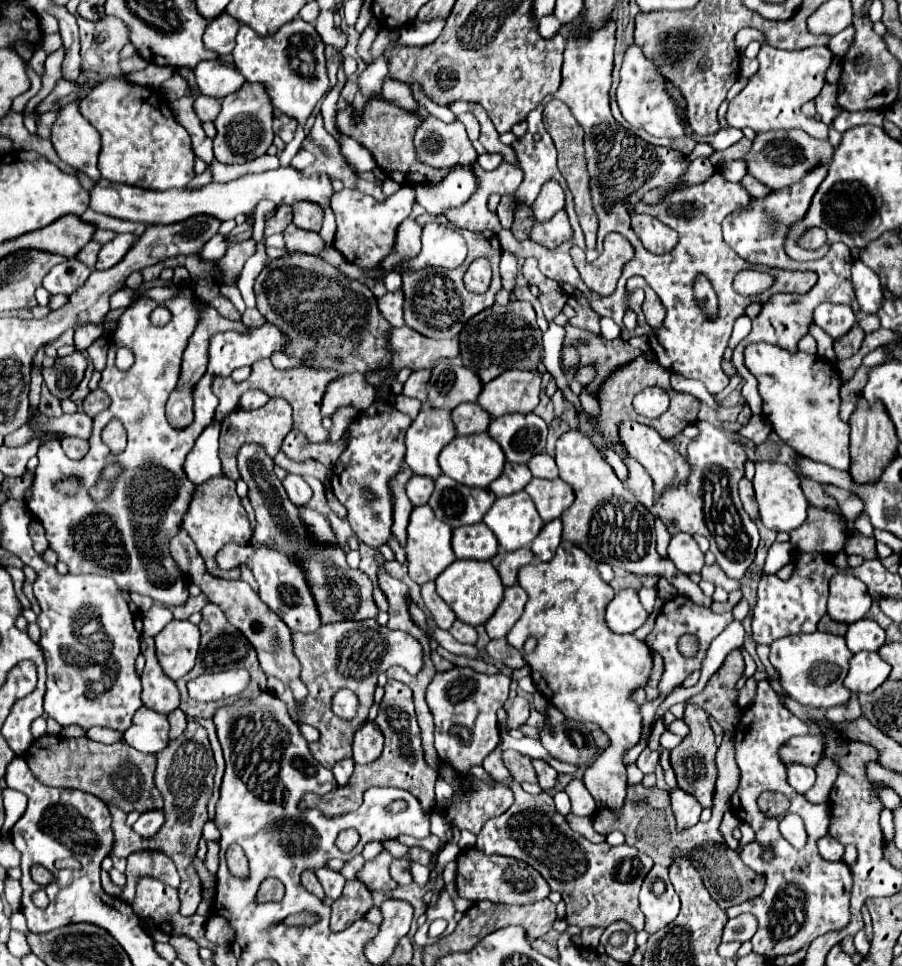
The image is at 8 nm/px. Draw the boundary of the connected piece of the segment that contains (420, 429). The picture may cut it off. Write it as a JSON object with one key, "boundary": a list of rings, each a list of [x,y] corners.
{"boundary":[[[422,407],[410,429],[406,431],[406,457],[404,463],[414,475],[436,479],[442,475],[438,455],[444,445],[456,437],[450,413],[444,409]]]}

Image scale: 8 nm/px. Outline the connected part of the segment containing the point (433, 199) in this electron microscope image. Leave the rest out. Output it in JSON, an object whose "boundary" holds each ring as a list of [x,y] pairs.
{"boundary":[[[454,165],[434,185],[414,185],[416,201],[430,215],[444,215],[446,209],[464,205],[478,189],[478,177],[472,165]]]}

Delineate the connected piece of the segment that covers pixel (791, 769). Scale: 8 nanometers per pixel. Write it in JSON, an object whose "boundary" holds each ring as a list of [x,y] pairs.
{"boundary":[[[792,763],[788,765],[788,783],[798,791],[798,793],[806,793],[812,785],[814,785],[814,769],[812,767],[806,767],[806,765],[798,765],[798,763]]]}

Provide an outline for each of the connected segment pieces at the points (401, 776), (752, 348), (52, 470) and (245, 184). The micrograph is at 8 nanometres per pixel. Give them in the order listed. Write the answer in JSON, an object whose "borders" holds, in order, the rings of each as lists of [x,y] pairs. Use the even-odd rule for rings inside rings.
{"borders":[[[[388,679],[384,691],[386,693],[380,703],[378,717],[376,717],[376,723],[382,729],[382,735],[386,739],[384,751],[376,761],[366,763],[366,765],[356,765],[352,777],[348,779],[348,783],[344,787],[338,787],[322,797],[322,801],[318,803],[318,809],[326,817],[340,817],[340,815],[354,811],[362,803],[364,791],[374,785],[376,787],[402,787],[402,789],[410,791],[422,803],[422,807],[426,811],[430,811],[436,805],[434,783],[436,783],[438,773],[432,771],[424,761],[424,753],[420,747],[420,729],[416,723],[416,713],[414,713],[414,703],[412,703],[412,691],[410,691],[410,687],[406,687],[404,683],[400,683],[396,679]]],[[[752,343],[744,349],[746,367],[758,377],[758,389],[764,401],[764,417],[772,423],[778,437],[802,457],[822,461],[834,469],[850,469],[848,435],[850,427],[838,417],[840,377],[828,361],[818,355],[790,355],[768,343]]],[[[182,287],[180,295],[166,301],[174,321],[164,327],[154,327],[150,323],[150,313],[154,307],[156,301],[138,297],[118,317],[116,329],[110,333],[108,363],[100,379],[100,389],[110,395],[112,405],[92,421],[90,451],[84,459],[74,461],[66,459],[60,441],[46,441],[38,449],[38,467],[32,485],[32,499],[28,505],[30,513],[46,529],[50,549],[56,551],[58,559],[68,565],[70,573],[106,575],[112,577],[124,591],[148,595],[154,601],[172,607],[186,603],[188,583],[170,557],[168,543],[170,537],[178,533],[182,517],[190,505],[190,497],[196,489],[196,485],[184,473],[184,459],[198,435],[214,419],[218,399],[210,387],[212,377],[230,375],[236,367],[252,365],[258,359],[270,359],[274,353],[284,353],[284,347],[290,343],[290,339],[286,333],[282,333],[282,329],[278,329],[278,325],[270,321],[260,327],[250,327],[246,333],[216,333],[210,339],[208,369],[192,389],[194,423],[186,429],[172,429],[166,421],[164,405],[178,385],[182,353],[194,333],[194,325],[198,325],[202,299],[194,295],[192,287]],[[118,347],[126,347],[134,353],[136,361],[128,371],[120,371],[114,365]],[[112,417],[118,417],[128,433],[128,447],[120,455],[110,453],[110,449],[100,439],[104,425]],[[110,463],[118,463],[122,471],[114,479],[110,495],[102,501],[94,501],[90,497],[90,489],[98,483],[102,469]],[[68,475],[82,477],[82,487],[74,497],[66,497],[52,487],[54,481]]],[[[280,167],[274,171],[266,171],[266,173],[238,177],[228,183],[208,183],[196,191],[188,191],[188,189],[148,191],[142,187],[130,187],[122,183],[112,185],[110,181],[100,179],[90,191],[90,209],[110,215],[110,217],[138,221],[146,225],[152,225],[152,223],[170,225],[170,223],[184,221],[192,215],[212,215],[220,221],[234,219],[240,213],[244,215],[252,213],[262,199],[268,199],[274,205],[280,205],[280,203],[292,205],[294,201],[310,201],[320,207],[330,207],[330,197],[334,193],[332,183],[326,175],[320,175],[320,173],[304,175],[302,171],[296,171],[292,167]]]]}

